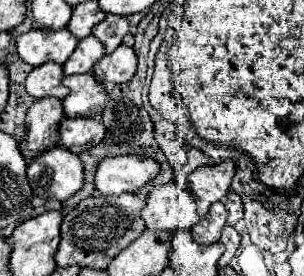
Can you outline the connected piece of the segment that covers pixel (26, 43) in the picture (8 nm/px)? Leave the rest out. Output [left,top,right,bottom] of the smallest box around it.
[16,29,78,67]

